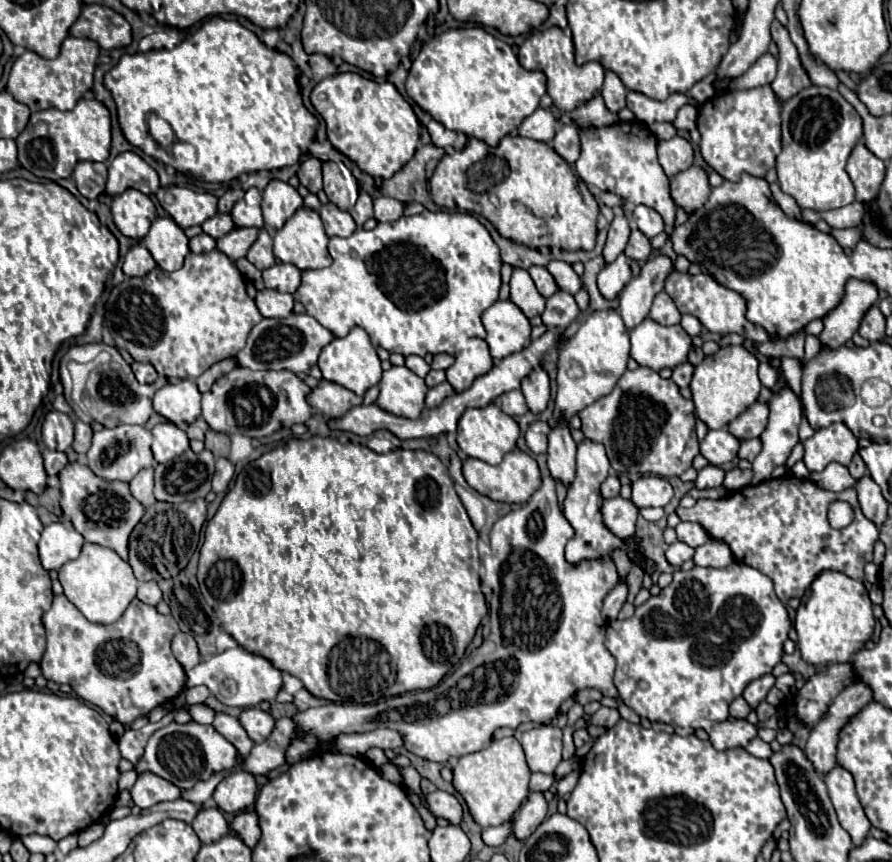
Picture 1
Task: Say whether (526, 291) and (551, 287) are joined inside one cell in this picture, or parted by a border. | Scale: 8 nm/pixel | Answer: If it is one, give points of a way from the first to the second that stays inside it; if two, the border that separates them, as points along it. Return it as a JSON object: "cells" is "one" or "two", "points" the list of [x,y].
{"cells":"two","points":[[527,270],[531,279],[533,279],[535,287],[537,287],[537,291],[546,298]]}

